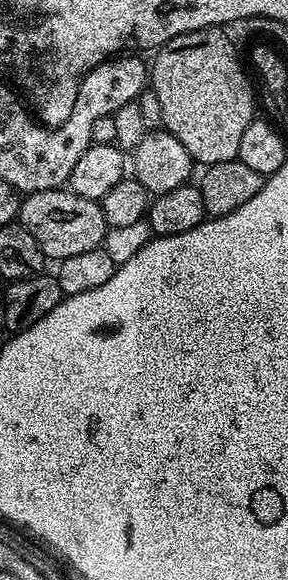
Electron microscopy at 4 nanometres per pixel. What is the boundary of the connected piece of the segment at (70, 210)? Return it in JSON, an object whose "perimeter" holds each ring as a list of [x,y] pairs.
{"perimeter":[[[68,188],[41,190],[25,195],[18,208],[17,221],[28,228],[28,232],[32,232],[38,249],[43,250],[50,260],[80,256],[80,252],[99,249],[105,243],[108,229],[101,201],[76,196]]]}

